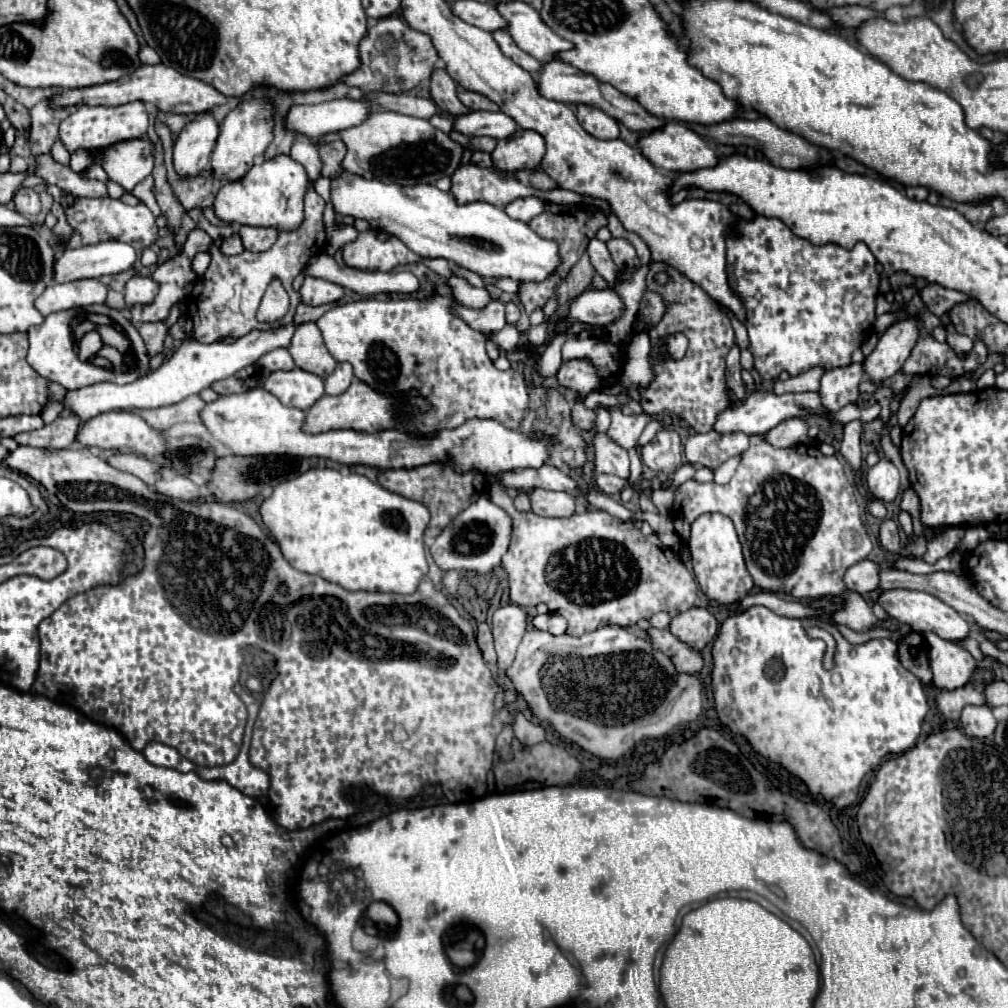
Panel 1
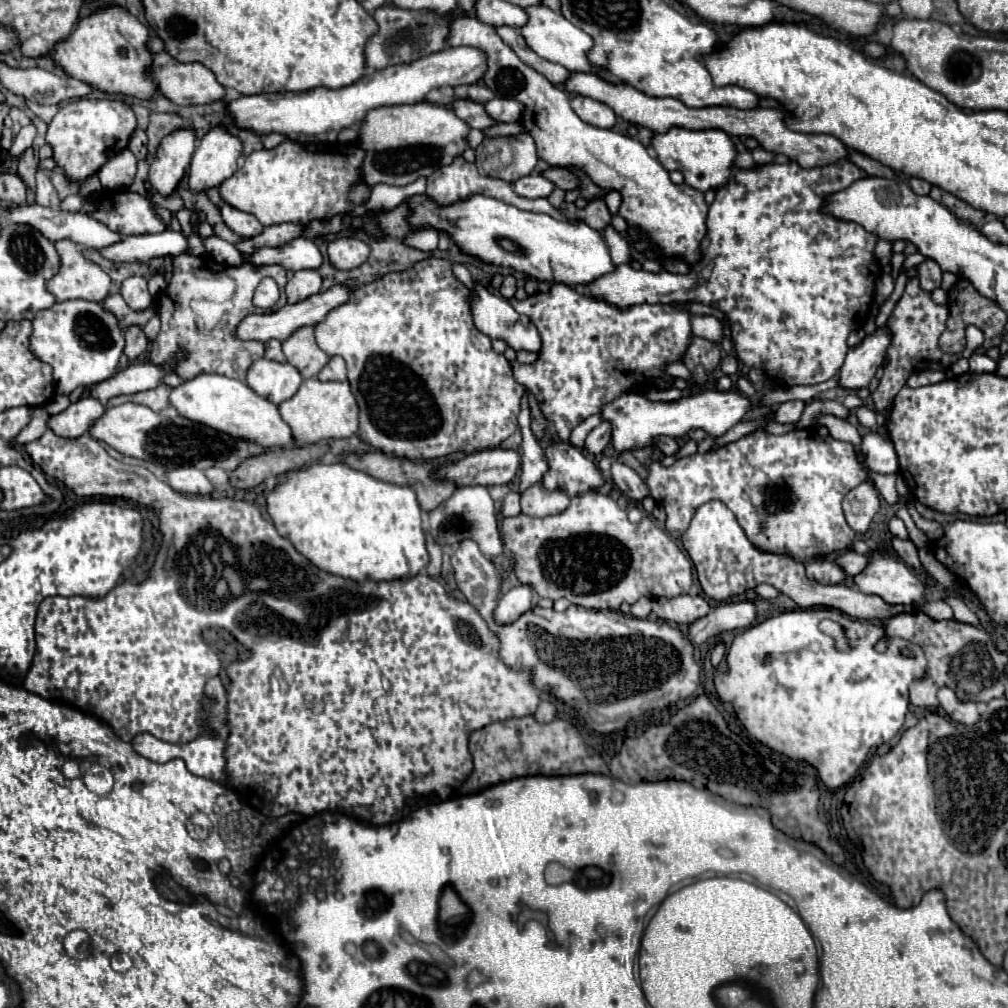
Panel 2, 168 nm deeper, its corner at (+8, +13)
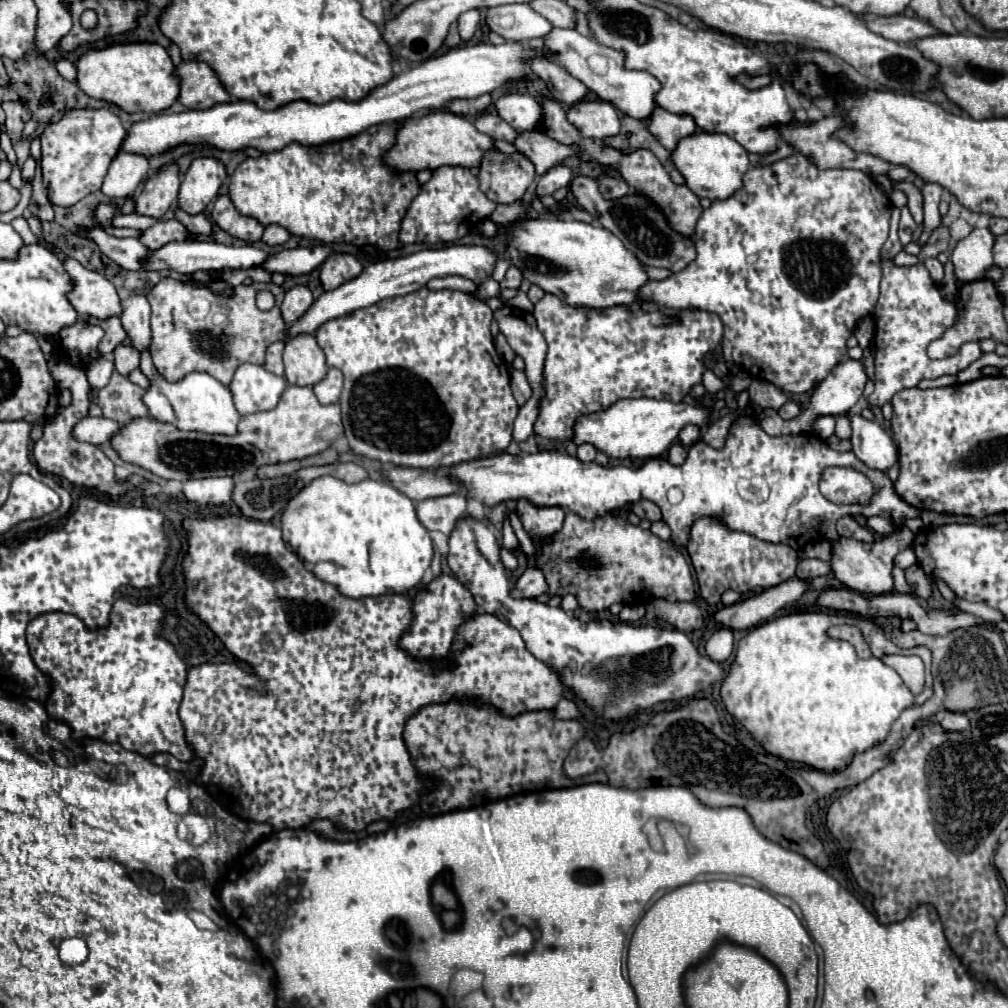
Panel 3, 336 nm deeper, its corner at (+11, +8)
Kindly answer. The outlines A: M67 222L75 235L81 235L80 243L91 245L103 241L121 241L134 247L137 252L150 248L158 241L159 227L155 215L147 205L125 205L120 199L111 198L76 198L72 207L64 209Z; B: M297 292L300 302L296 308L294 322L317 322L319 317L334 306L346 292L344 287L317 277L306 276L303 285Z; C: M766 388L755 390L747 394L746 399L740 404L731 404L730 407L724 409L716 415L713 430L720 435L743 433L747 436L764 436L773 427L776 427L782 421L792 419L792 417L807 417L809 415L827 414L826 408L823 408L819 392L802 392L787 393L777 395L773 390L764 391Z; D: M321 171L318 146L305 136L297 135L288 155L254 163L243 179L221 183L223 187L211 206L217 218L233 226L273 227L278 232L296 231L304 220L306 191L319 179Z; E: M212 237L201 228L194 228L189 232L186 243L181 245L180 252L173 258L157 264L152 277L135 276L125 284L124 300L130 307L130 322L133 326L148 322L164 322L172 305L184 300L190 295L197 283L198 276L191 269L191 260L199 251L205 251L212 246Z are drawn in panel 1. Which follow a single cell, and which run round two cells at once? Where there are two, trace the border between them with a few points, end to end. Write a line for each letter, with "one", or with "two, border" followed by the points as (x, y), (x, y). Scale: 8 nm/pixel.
A: one
B: two, border (300, 302), (302, 301), (312, 306), (324, 305), (332, 301), (337, 302)
C: one
D: two, border (288, 156), (296, 160), (304, 168), (307, 176), (313, 182)
E: two, border (153, 277), (154, 283), (158, 287), (154, 298), (146, 305), (134, 304), (130, 308)

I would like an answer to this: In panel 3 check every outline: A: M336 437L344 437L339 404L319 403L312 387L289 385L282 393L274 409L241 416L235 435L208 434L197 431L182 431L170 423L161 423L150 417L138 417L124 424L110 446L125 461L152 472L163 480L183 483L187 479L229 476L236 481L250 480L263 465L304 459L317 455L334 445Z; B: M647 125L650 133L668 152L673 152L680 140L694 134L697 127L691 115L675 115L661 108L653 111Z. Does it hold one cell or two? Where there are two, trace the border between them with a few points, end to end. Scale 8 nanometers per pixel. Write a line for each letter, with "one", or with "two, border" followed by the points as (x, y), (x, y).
A: one
B: one

